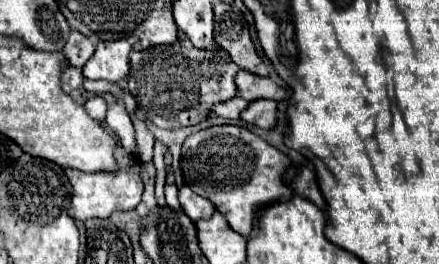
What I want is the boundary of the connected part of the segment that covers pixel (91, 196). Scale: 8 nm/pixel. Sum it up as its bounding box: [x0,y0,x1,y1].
[64,144,144,220]

